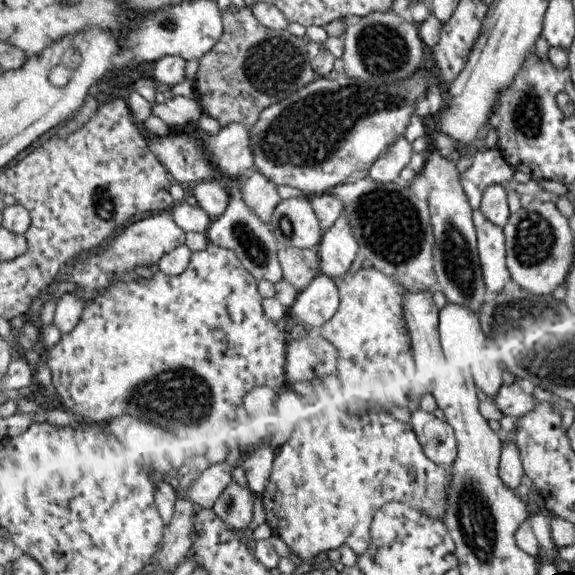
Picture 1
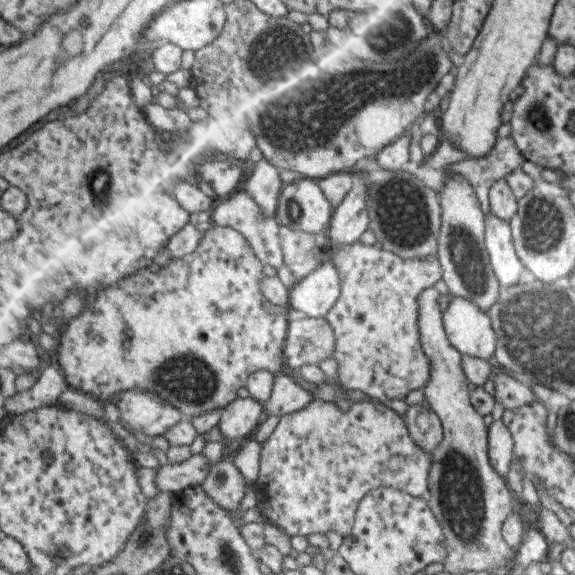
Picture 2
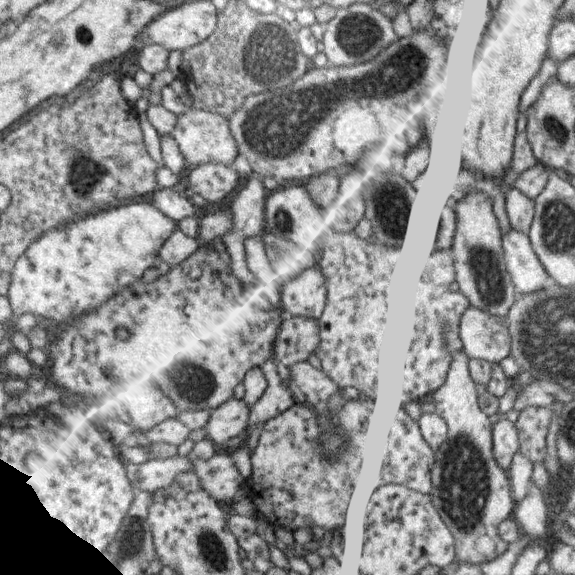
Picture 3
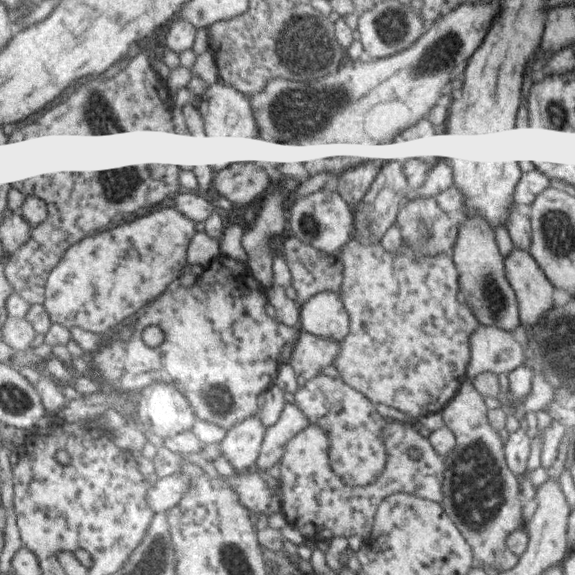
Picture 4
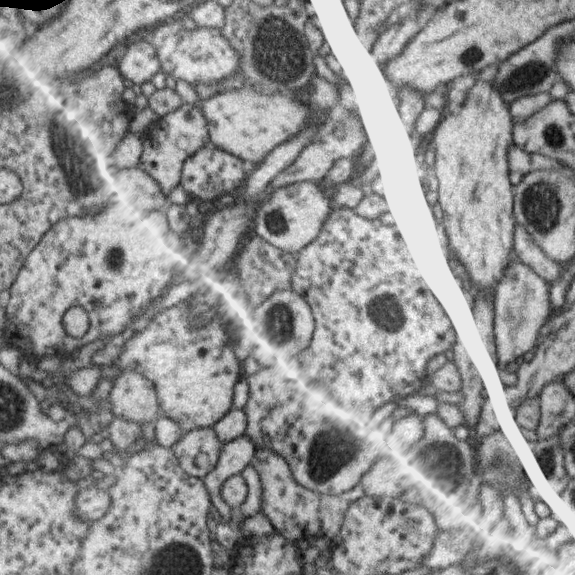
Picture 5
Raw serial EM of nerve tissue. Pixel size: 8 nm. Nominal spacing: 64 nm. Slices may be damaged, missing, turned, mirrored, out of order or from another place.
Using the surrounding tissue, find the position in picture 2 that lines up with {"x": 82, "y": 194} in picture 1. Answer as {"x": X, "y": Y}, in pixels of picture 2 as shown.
{"x": 82, "y": 181}

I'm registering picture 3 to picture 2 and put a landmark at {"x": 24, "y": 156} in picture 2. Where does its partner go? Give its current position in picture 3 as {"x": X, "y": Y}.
{"x": 10, "y": 154}

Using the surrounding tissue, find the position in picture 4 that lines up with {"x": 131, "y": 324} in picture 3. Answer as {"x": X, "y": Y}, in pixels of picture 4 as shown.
{"x": 160, "y": 328}

